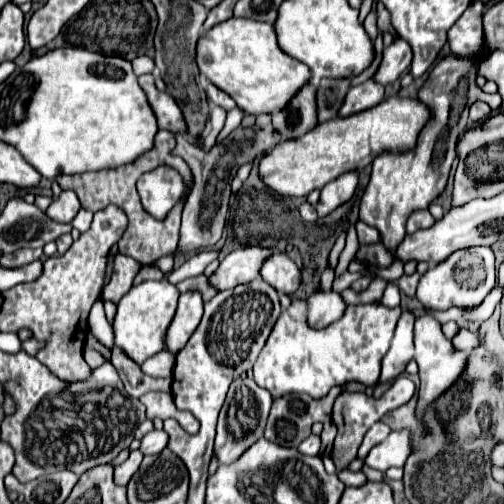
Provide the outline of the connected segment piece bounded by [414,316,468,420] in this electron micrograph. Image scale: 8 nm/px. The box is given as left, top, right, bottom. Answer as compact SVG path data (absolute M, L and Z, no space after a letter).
M422 316L414 324L414 344L416 344L416 362L420 368L420 390L418 390L418 408L416 416L422 420L426 408L446 394L466 372L468 354L458 354L454 344L442 334L440 324L432 316Z

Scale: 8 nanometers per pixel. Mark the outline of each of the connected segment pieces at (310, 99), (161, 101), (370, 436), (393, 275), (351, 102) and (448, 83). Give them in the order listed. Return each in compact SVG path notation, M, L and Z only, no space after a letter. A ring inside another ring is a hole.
M310 82L306 88L302 88L298 98L290 102L290 108L284 108L272 116L272 124L282 140L296 140L310 132L318 124L316 86Z
M144 74L138 78L138 82L142 84L146 96L150 98L150 106L154 108L154 114L158 116L158 126L162 130L168 130L172 134L178 134L178 132L188 132L188 126L186 126L186 120L182 116L182 110L178 108L178 102L166 94L166 92L160 92L154 84L154 76L152 74Z
M376 422L376 424L366 432L364 442L362 442L360 448L358 448L358 458L364 460L366 454L368 454L368 452L378 444L378 442L382 442L388 434L390 434L390 428L388 428L384 422Z
M396 260L396 262L393 262L393 264L388 268L379 269L369 267L368 270L370 270L370 272L374 272L378 277L381 277L388 282L396 280L404 274L404 264L399 260Z
M366 80L364 84L348 90L344 104L338 110L338 116L352 116L356 112L368 110L368 108L380 104L382 98L384 98L384 88L380 84L374 84L372 80Z
M456 56L442 58L434 66L434 70L430 72L426 84L420 88L420 94L418 94L418 98L430 106L432 120L422 130L416 150L408 154L384 152L372 164L370 184L364 190L364 196L360 200L360 220L380 232L384 246L391 252L396 250L402 238L406 236L406 220L410 218L410 214L416 210L426 210L432 204L432 200L436 200L444 192L448 184L450 168L456 158L454 148L456 148L458 136L468 128L468 106L472 100L476 100L474 96L480 92L474 86L474 78L476 78L476 66L470 60L460 60ZM462 80L466 80L468 84L466 106L456 118L452 118L452 102L456 96L456 88L460 86Z

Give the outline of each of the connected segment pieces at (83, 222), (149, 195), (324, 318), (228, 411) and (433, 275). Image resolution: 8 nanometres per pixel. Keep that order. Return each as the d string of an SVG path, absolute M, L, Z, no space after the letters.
M80 210L76 220L72 220L72 226L78 226L80 232L90 230L90 224L92 224L92 212L86 212L86 210Z
M160 166L152 172L146 172L138 180L138 194L142 206L156 218L164 218L170 208L184 196L184 184L178 172L168 166Z
M316 292L308 296L306 302L308 302L308 320L312 328L326 328L328 324L340 320L348 306L338 292L328 294Z
M232 382L226 402L220 410L218 418L218 428L216 428L216 444L214 444L214 454L218 458L218 464L232 464L236 462L242 452L246 452L256 440L264 436L266 420L270 414L272 406L272 396L268 390L256 386L256 382Z
M480 246L480 248L468 248L462 252L454 252L444 262L430 266L428 272L420 278L416 298L422 302L424 308L432 308L432 310L448 310L452 306L470 310L482 304L494 286L496 286L494 254L490 248Z

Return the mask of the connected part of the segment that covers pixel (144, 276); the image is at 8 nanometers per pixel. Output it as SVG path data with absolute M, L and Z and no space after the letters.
M146 264L144 268L140 268L134 284L140 284L140 282L146 282L146 280L162 280L162 270L158 270L156 266L152 264Z

